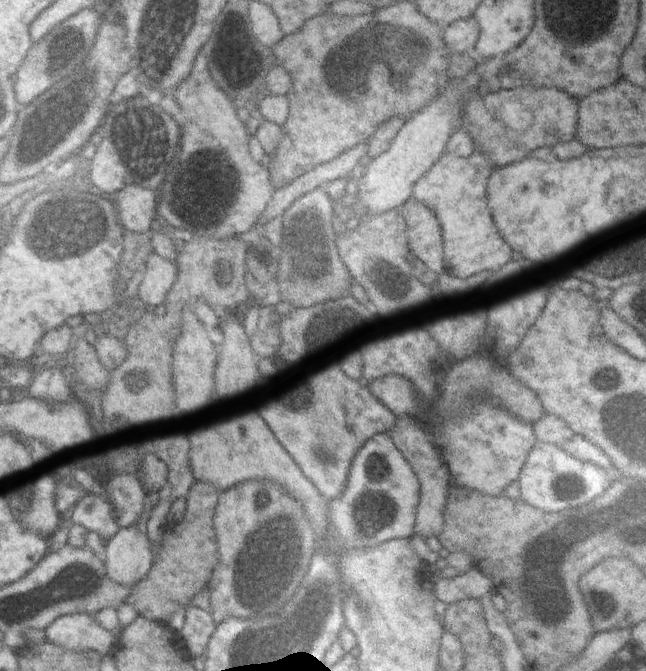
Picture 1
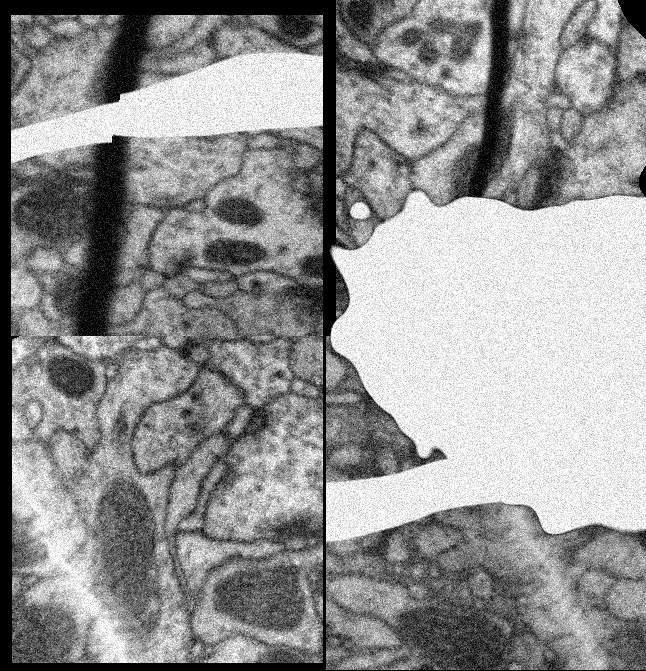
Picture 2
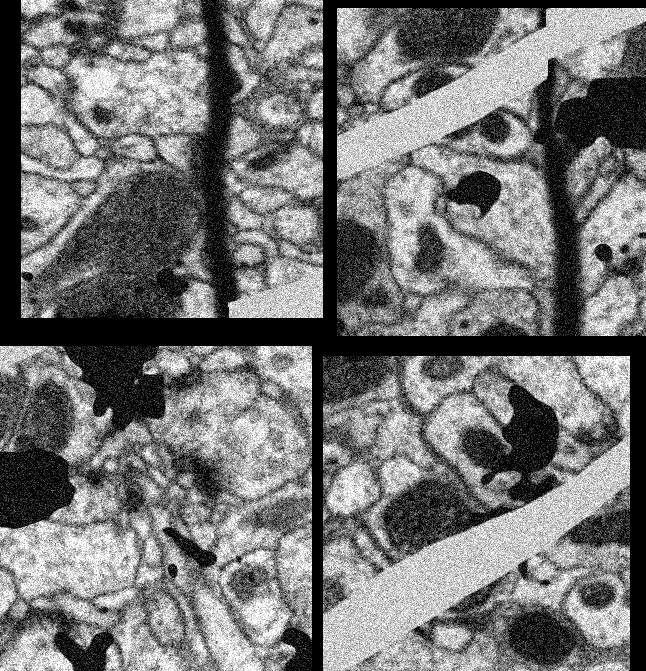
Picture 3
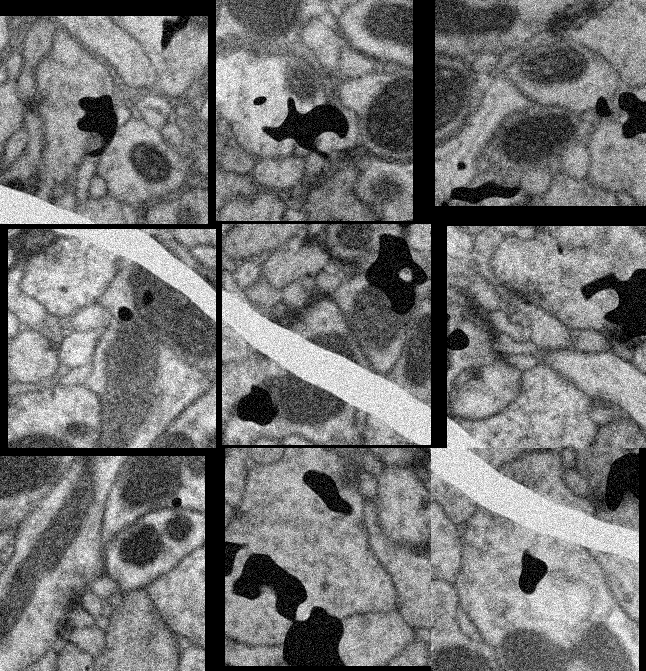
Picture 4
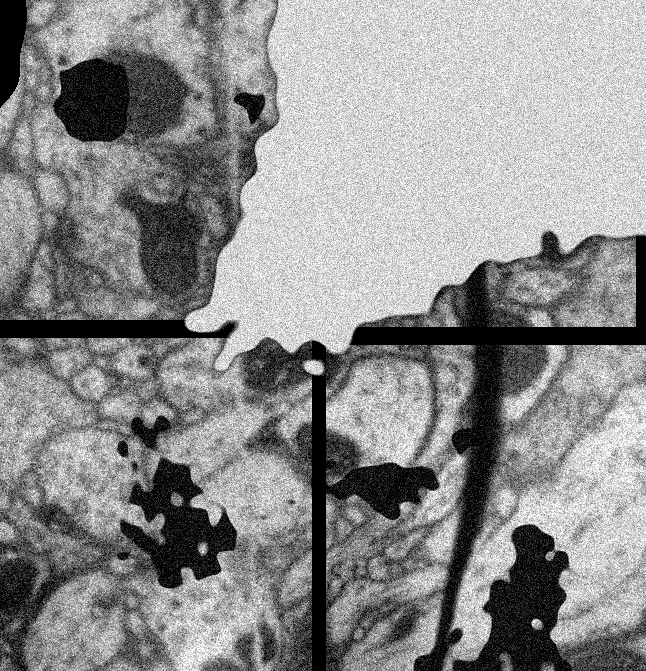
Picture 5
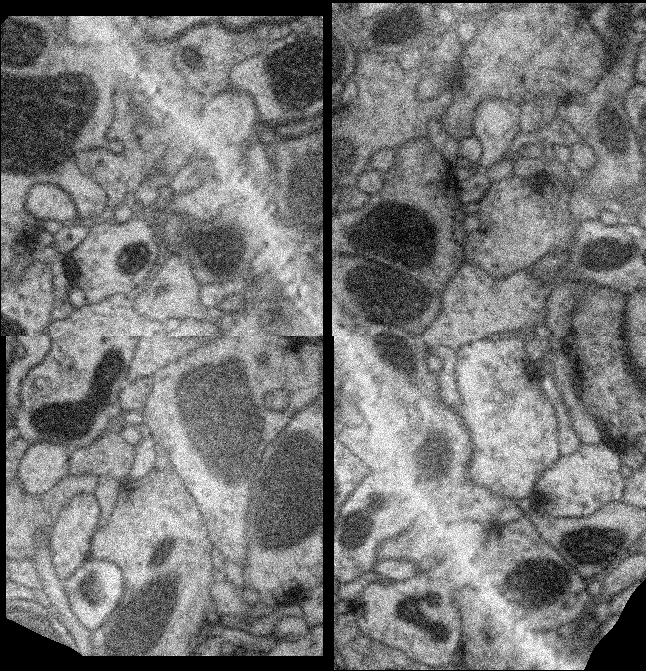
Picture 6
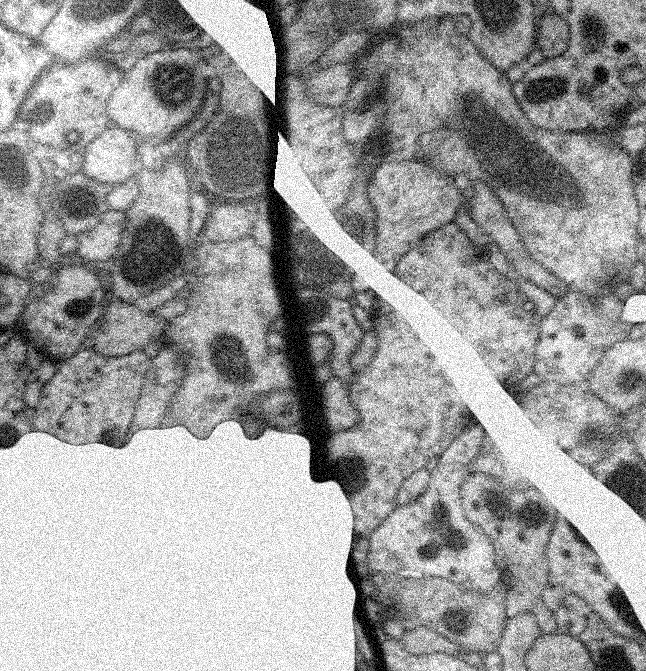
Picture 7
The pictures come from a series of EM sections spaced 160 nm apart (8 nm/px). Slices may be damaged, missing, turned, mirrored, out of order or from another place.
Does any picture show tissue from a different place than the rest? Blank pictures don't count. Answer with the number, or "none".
5

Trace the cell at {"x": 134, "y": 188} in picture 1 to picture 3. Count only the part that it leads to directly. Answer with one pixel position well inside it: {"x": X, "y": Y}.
{"x": 354, "y": 488}

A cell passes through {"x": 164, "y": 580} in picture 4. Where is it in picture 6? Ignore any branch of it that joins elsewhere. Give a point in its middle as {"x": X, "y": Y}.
{"x": 431, "y": 437}

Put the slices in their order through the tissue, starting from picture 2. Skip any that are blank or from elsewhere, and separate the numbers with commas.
2, 7, 6, 3, 4, 1

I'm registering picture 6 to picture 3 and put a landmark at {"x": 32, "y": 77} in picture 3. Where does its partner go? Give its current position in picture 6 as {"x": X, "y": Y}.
{"x": 29, "y": 442}

